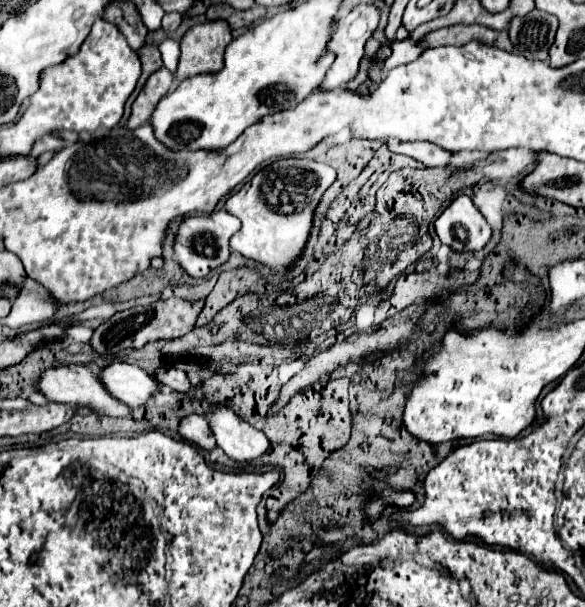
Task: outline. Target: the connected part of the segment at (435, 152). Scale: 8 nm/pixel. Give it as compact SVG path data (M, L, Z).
M402 142L400 146L390 148L390 150L406 154L406 156L422 162L428 168L446 168L452 158L452 152L442 150L430 142Z

